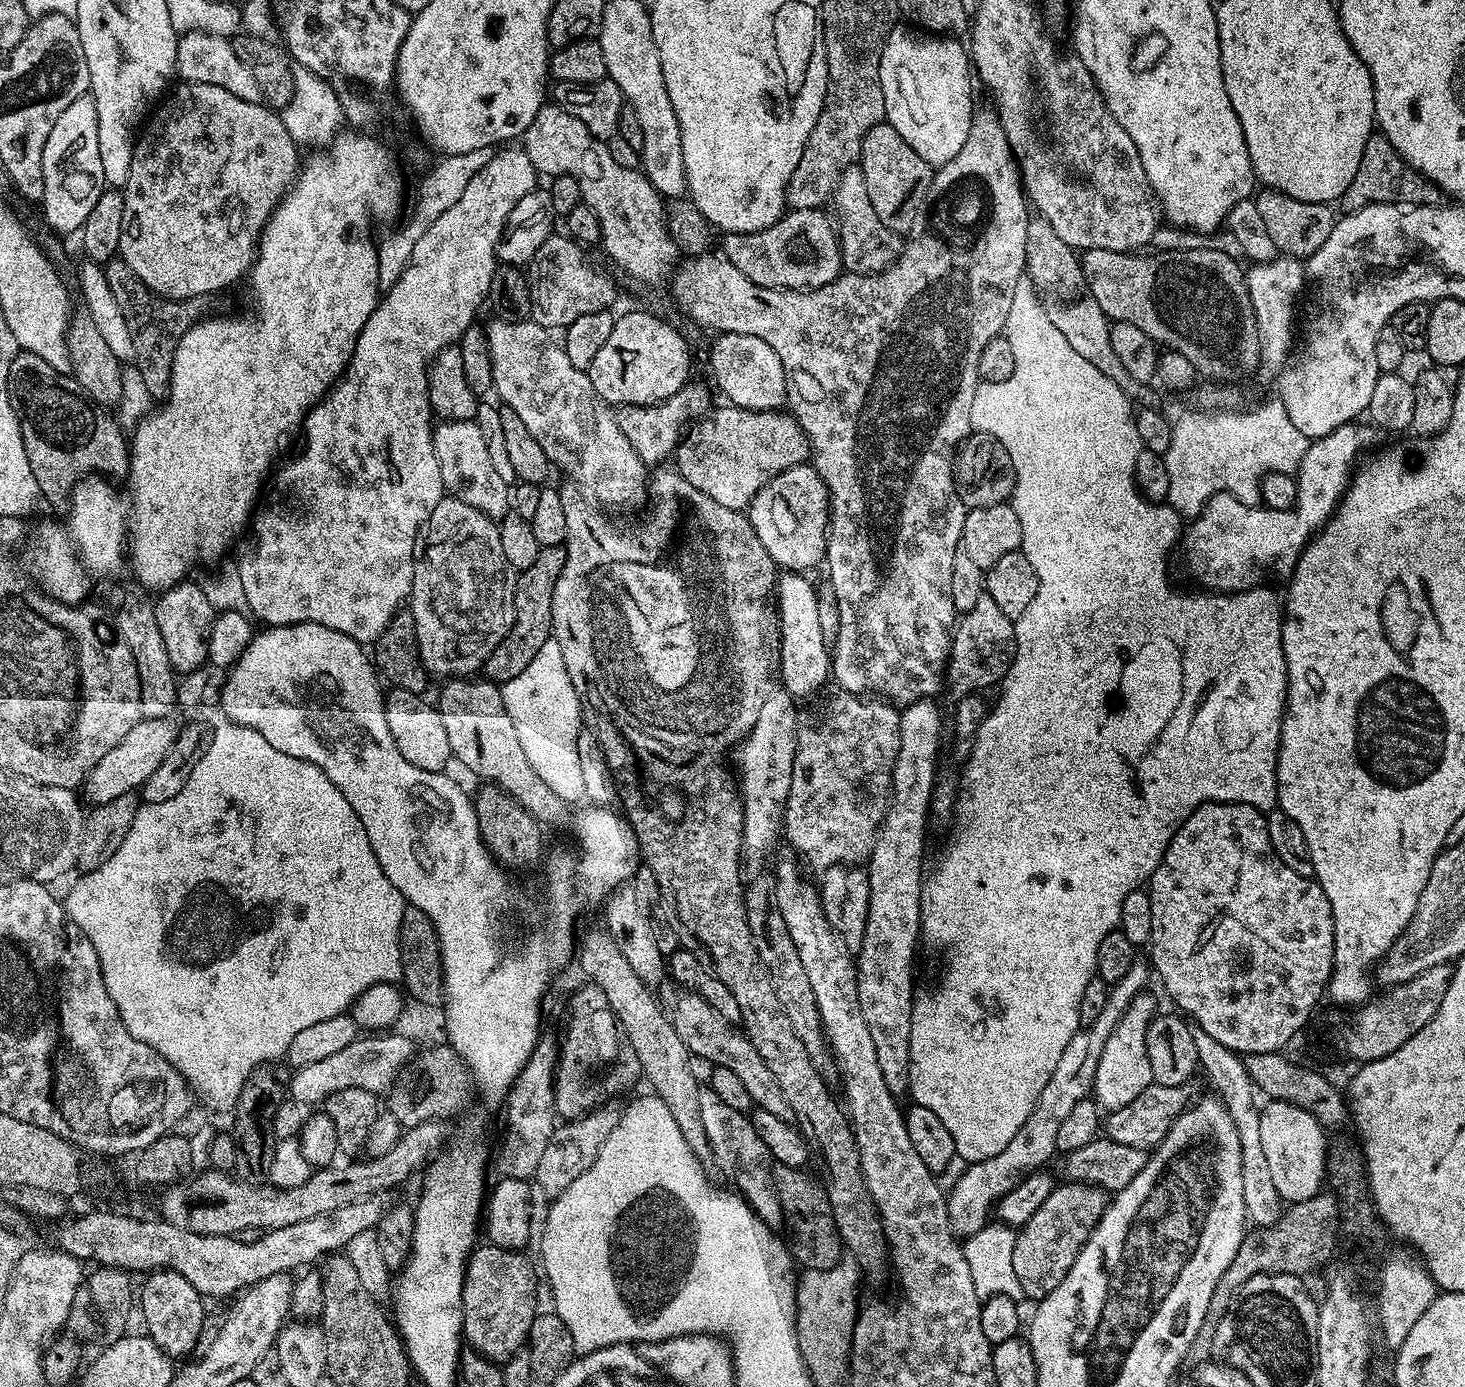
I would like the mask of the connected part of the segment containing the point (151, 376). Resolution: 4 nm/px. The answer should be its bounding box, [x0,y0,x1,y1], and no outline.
[104,258,205,398]

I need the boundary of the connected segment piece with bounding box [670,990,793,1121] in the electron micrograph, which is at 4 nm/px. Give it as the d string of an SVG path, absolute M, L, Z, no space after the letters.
M687 990L679 993L681 996L673 1002L670 1007L670 1019L678 1038L687 1046L689 1053L693 1057L701 1056L704 1060L709 1060L709 1065L717 1068L725 1068L733 1072L746 1086L746 1094L750 1094L753 1105L762 1110L770 1110L770 1114L783 1120L793 1119L790 1102L786 1102L786 1094L778 1082L774 1082L774 1074L770 1074L770 1066L754 1050L754 1046L748 1041L748 1037L737 1025L726 1022L710 1002L706 1002L700 996L694 995Z

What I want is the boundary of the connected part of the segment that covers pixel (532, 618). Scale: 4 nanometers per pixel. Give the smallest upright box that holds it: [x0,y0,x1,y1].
[482,546,566,686]

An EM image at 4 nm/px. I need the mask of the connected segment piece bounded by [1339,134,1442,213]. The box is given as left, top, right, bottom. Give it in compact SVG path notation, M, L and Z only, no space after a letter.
M1373 134L1366 142L1366 150L1362 150L1358 174L1354 174L1354 182L1350 182L1350 186L1346 186L1346 190L1340 195L1339 203L1344 204L1345 213L1350 213L1371 204L1436 206L1441 203L1440 199L1442 193L1434 181L1427 180L1417 168L1407 164L1383 134Z

